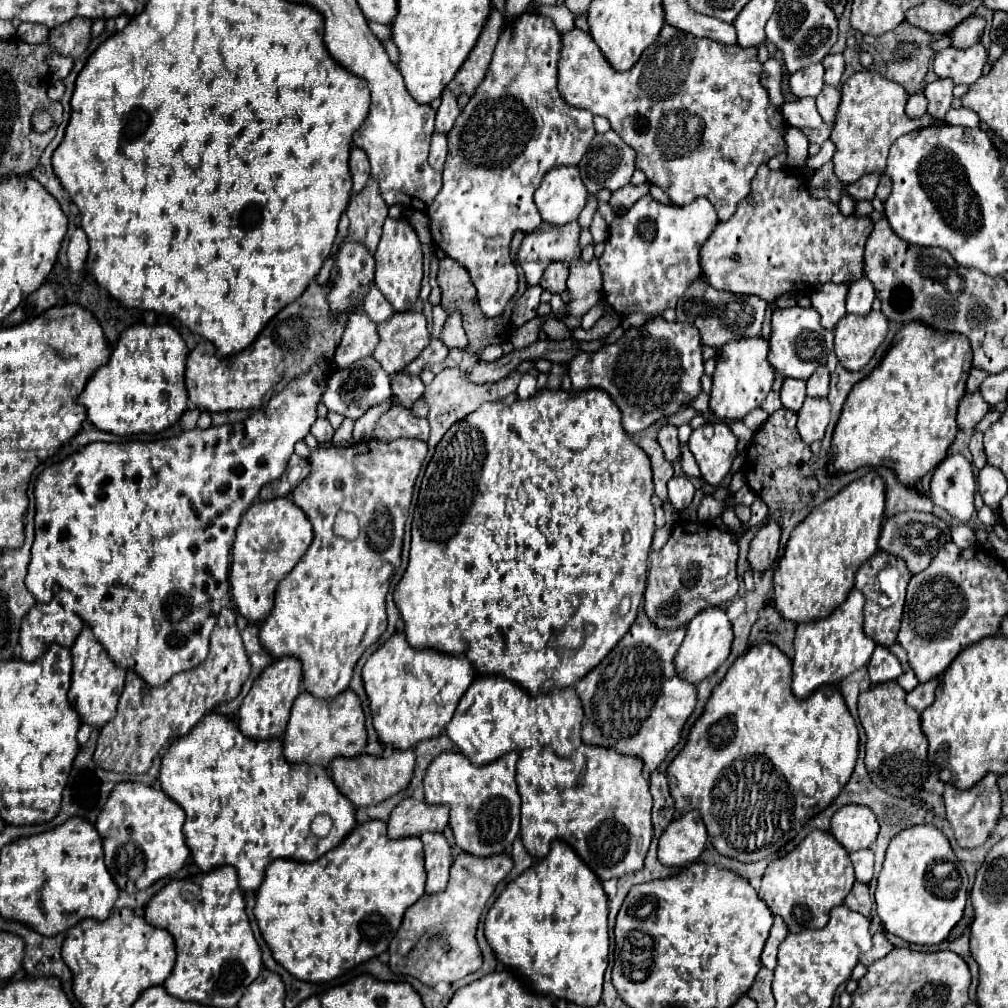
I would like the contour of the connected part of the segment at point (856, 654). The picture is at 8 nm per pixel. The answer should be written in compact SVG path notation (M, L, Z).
M852 589L848 599L826 619L800 623L794 639L794 661L792 661L792 693L798 699L812 695L822 685L840 683L844 677L856 669L868 665L876 643L862 631L862 609L864 595L858 589Z

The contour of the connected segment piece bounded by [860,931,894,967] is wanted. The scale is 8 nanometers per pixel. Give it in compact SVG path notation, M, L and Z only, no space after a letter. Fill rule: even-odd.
M878 931L878 933L874 935L874 939L872 939L872 949L870 949L868 953L860 955L860 963L862 963L862 965L866 965L866 967L870 967L874 961L878 961L878 959L886 957L892 949L894 949L894 947L892 947L892 943L884 937L884 933L882 933L882 931Z

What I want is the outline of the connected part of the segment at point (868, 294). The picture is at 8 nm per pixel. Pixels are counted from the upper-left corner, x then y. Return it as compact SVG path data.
M862 277L850 283L850 291L846 297L846 311L854 315L868 315L872 311L874 301L874 285Z

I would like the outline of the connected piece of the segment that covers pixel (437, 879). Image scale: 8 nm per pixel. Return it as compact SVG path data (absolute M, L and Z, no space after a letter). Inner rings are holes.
M424 833L420 837L424 845L424 869L426 869L426 893L442 893L448 885L448 871L452 865L450 847L442 833Z

